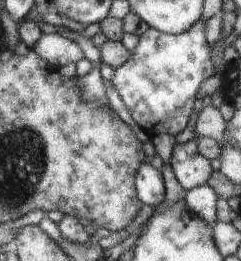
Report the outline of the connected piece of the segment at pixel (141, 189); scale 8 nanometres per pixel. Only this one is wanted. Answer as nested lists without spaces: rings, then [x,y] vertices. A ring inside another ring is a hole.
[[[150,162],[138,171],[135,188],[144,207],[158,207],[165,202],[166,188],[163,174],[154,169]]]

